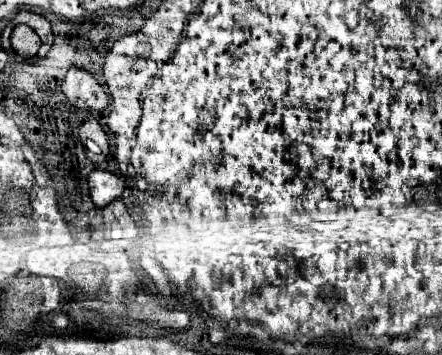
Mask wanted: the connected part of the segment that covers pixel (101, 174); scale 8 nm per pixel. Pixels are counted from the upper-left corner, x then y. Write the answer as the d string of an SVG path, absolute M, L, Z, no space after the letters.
M94 170L88 176L90 198L98 208L104 208L124 192L124 180L108 170Z

